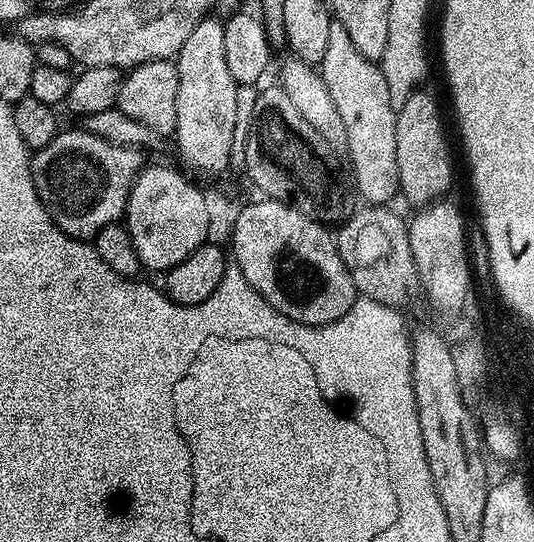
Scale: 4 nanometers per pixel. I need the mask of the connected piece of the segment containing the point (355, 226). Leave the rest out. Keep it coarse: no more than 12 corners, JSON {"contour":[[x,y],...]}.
{"contour":[[366,205],[337,228],[361,298],[420,291],[405,218]]}

